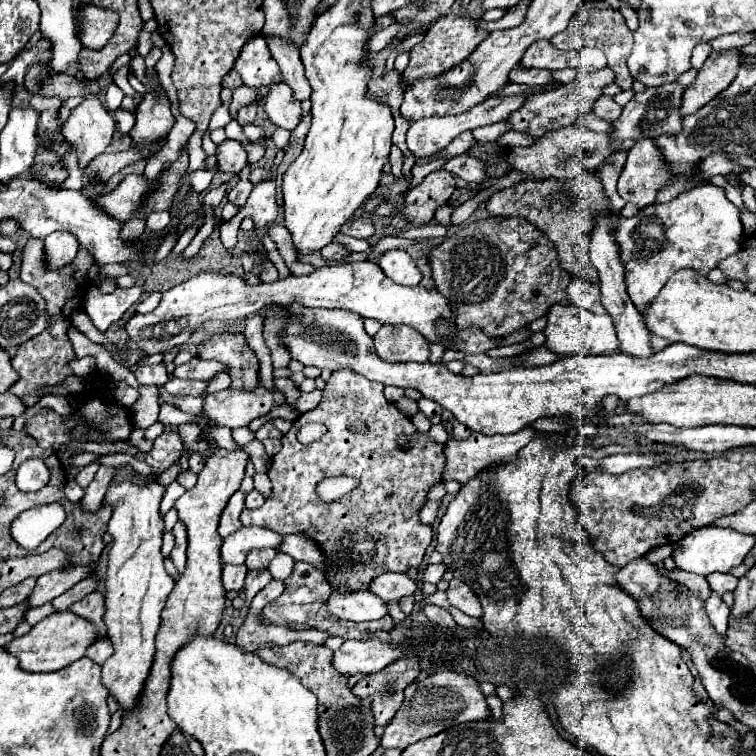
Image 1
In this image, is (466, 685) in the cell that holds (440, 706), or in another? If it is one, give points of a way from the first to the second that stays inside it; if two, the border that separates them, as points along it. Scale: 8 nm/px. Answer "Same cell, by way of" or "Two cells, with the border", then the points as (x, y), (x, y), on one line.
Same cell, by way of (453, 698)

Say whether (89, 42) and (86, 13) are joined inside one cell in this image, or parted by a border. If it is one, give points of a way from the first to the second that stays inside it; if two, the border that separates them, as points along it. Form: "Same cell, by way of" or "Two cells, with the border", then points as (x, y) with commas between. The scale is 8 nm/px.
Same cell, by way of (88, 27)

